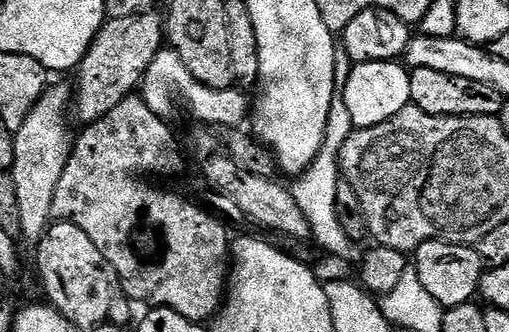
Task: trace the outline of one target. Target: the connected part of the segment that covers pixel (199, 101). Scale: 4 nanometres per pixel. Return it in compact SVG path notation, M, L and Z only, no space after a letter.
M162 49L153 58L153 63L149 65L143 77L141 94L145 105L149 105L153 113L164 117L171 117L175 111L175 99L180 99L187 106L187 111L193 118L200 119L203 122L200 124L210 125L215 129L220 129L219 127L238 128L242 124L239 122L242 119L244 122L249 115L249 99L243 96L246 94L242 90L229 86L218 91L201 85L201 81L197 81L197 77L193 77L193 73L185 69L181 57L177 57L177 53L170 49Z

